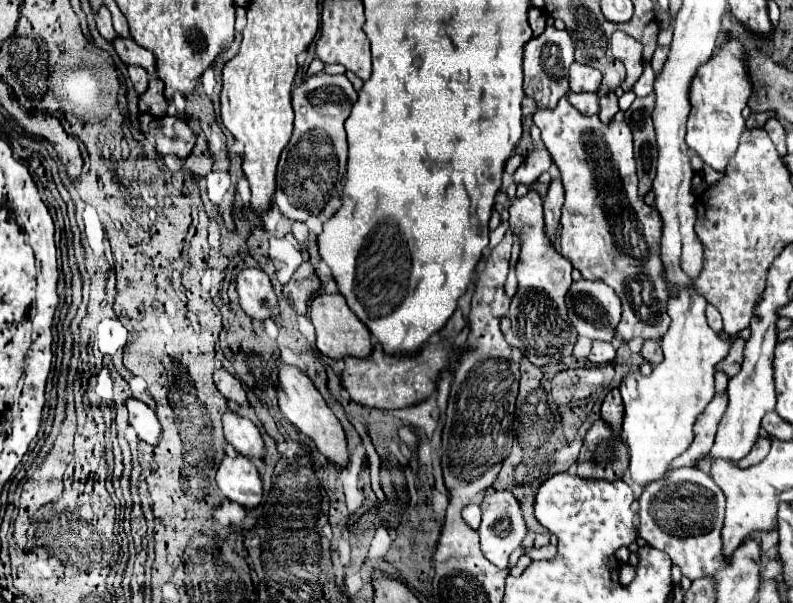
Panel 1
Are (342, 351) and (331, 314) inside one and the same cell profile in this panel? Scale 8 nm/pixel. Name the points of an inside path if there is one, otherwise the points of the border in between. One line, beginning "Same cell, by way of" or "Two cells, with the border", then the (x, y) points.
Same cell, by way of (337, 333)

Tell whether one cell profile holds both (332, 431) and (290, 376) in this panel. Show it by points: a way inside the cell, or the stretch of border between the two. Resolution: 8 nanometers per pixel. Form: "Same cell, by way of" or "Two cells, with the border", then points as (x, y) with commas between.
Same cell, by way of (293, 395)

